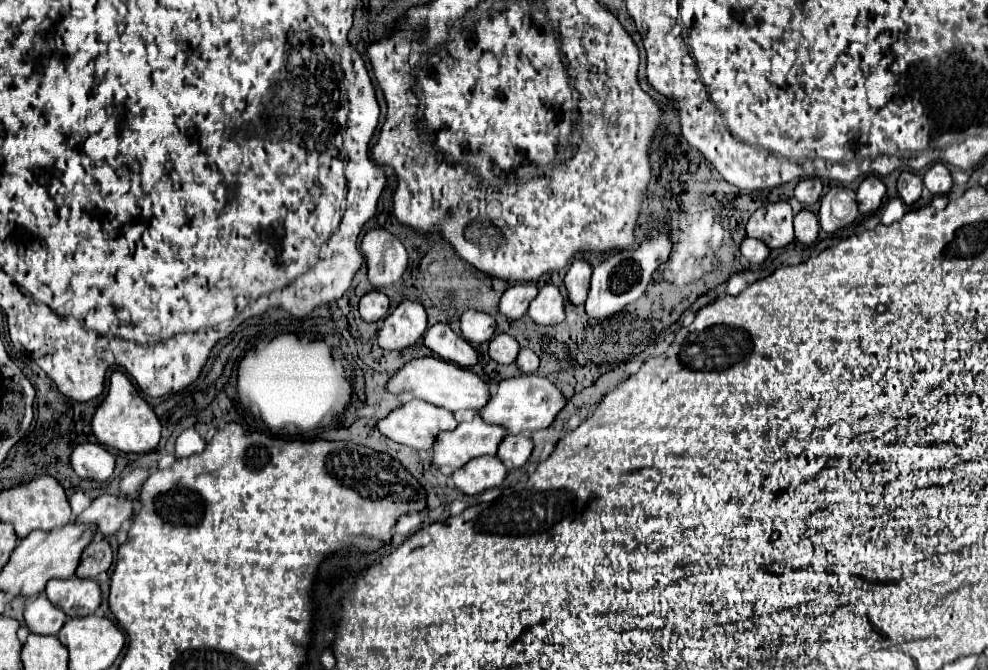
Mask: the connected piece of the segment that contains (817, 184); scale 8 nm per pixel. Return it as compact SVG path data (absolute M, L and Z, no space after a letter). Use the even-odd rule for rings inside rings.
M803 179L797 183L795 187L795 197L803 203L803 205L813 205L819 201L821 197L821 191L823 191L823 185L819 179Z

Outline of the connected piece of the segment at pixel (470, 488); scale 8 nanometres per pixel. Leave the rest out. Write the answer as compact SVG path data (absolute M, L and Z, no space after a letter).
M475 457L475 461L469 461L463 469L457 469L451 479L465 495L477 495L485 489L501 485L505 473L507 469L497 457Z

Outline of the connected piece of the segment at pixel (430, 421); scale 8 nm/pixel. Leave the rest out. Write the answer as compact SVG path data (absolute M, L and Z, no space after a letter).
M419 399L407 401L377 421L381 435L417 451L429 449L439 431L449 431L455 427L457 421L453 419L451 411Z

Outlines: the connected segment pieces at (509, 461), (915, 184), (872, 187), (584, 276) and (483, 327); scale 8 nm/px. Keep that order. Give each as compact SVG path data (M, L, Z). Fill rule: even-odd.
M509 433L507 437L503 437L503 445L499 445L497 457L509 467L521 467L529 459L531 449L533 449L533 445L531 445L529 437Z
M903 171L897 179L897 191L899 191L899 197L905 201L905 205L911 205L921 197L923 181L919 175L911 171Z
M869 175L861 181L859 189L857 189L857 203L859 203L859 211L861 213L873 213L879 209L881 201L885 195L885 185L879 177Z
M573 261L565 275L565 287L567 297L573 305L583 305L589 293L589 279L591 279L591 267L587 261Z
M469 309L461 315L461 333L469 343L491 341L495 333L495 319L487 313Z

